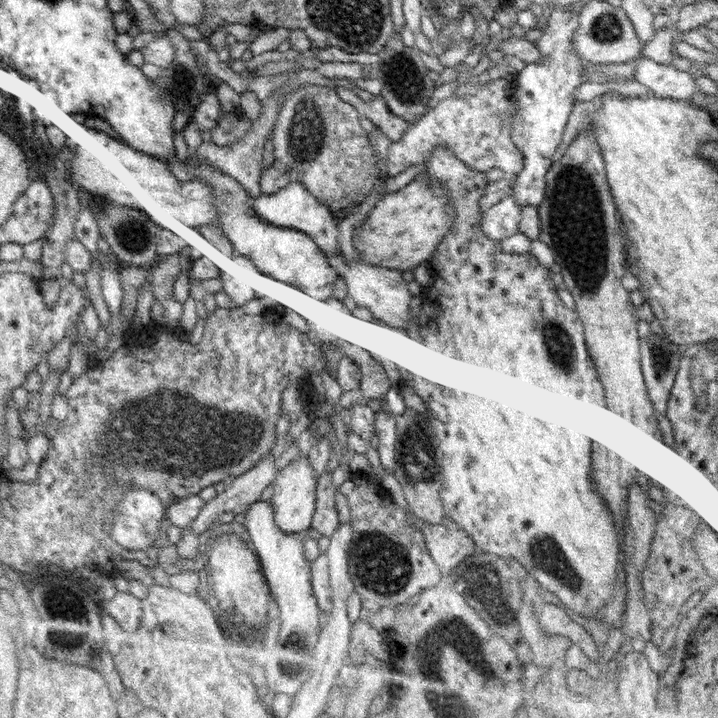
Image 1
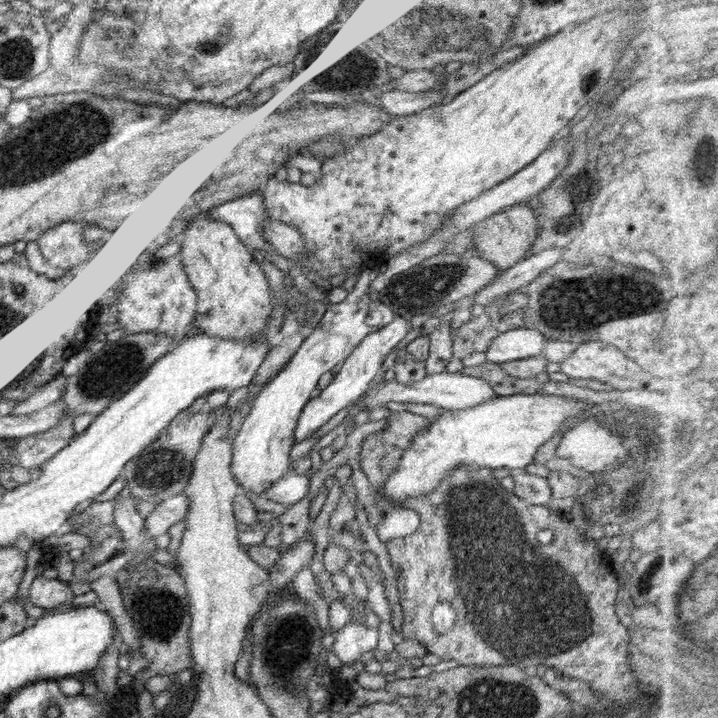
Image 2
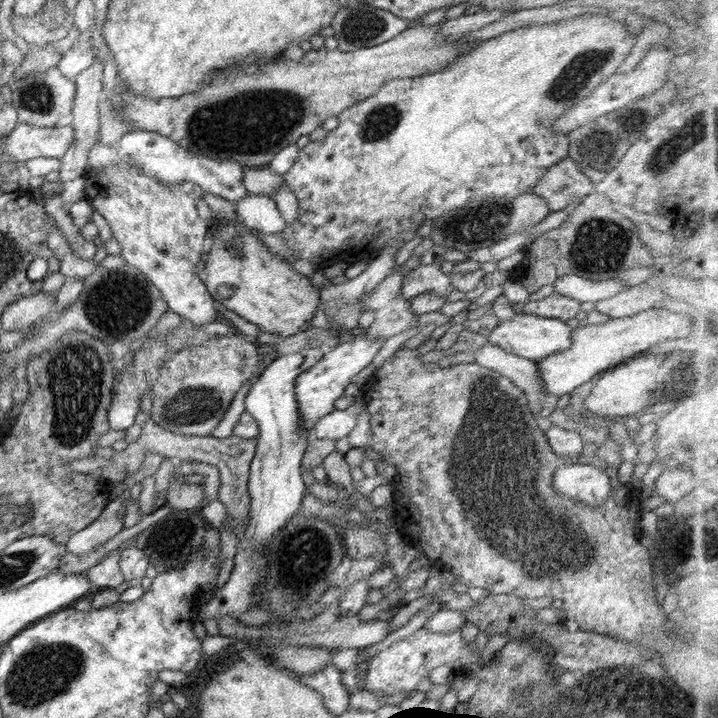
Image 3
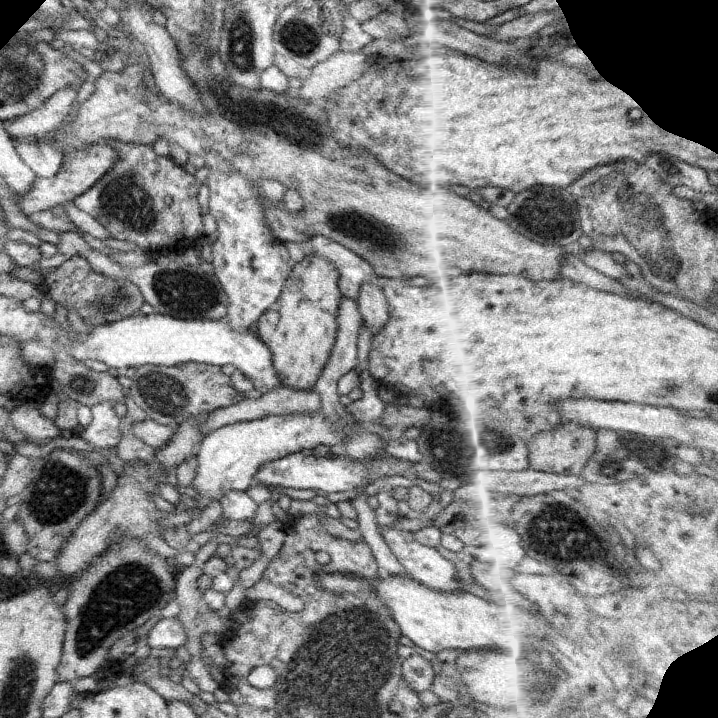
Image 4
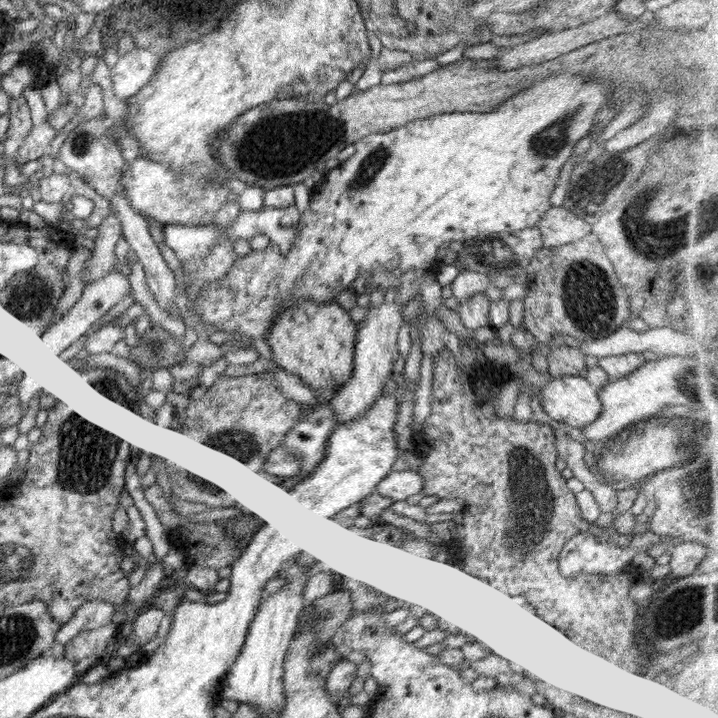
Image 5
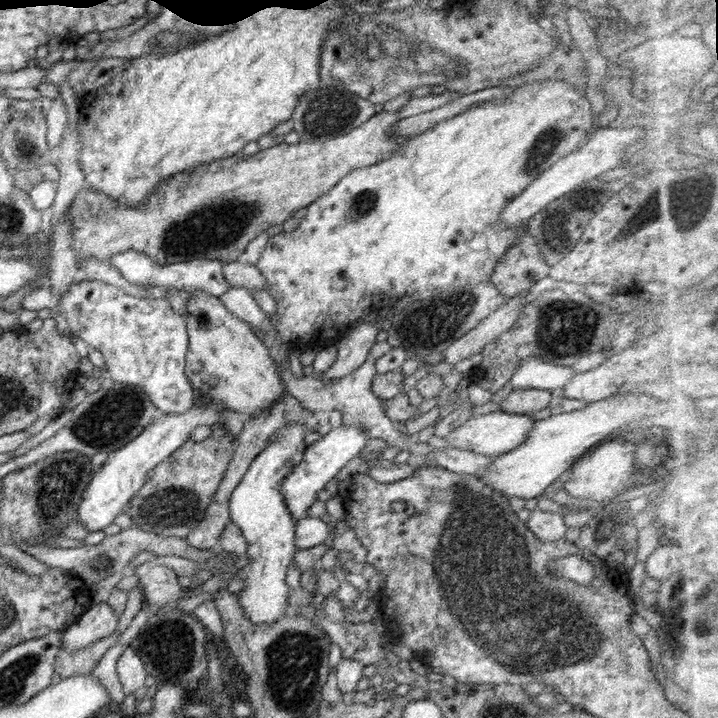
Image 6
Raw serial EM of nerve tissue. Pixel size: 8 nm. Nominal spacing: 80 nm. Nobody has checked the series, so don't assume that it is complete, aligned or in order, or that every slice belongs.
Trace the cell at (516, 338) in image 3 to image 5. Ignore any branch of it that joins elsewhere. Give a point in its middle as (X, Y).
(575, 403)

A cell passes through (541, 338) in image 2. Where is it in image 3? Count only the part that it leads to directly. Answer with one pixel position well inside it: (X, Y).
(575, 287)

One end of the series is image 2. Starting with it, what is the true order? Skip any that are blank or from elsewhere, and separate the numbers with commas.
2, 4, 6, 3, 1, 5

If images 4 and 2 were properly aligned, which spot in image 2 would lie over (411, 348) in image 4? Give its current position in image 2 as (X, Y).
(322, 241)

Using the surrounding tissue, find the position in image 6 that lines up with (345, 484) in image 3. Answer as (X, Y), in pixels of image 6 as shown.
(332, 591)

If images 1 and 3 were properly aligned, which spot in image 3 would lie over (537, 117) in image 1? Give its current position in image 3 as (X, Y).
(136, 163)

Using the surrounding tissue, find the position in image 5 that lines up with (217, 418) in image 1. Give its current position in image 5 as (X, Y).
(514, 484)

